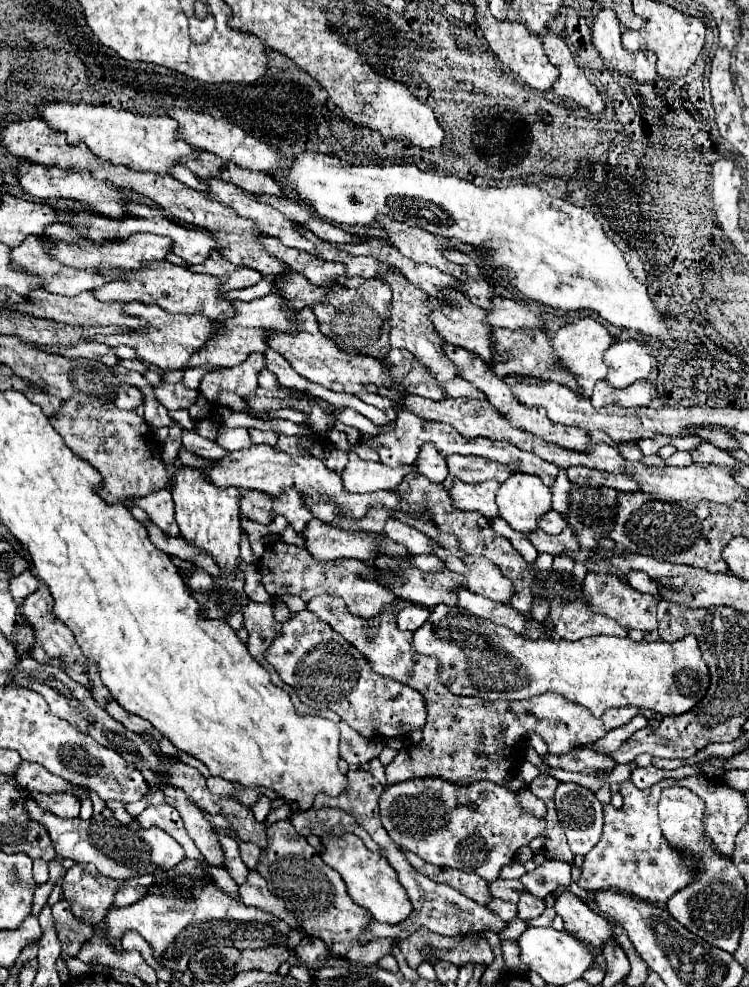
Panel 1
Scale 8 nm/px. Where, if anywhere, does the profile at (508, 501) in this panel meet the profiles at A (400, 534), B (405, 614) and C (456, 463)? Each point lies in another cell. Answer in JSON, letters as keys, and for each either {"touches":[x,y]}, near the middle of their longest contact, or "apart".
{"A":"apart","B":"apart","C":{"touches":[508,477]}}

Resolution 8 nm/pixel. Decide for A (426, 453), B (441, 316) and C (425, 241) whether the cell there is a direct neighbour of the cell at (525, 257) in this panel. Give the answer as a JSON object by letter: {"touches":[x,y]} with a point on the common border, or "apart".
{"A":"apart","B":"apart","C":{"touches":[415,226]}}

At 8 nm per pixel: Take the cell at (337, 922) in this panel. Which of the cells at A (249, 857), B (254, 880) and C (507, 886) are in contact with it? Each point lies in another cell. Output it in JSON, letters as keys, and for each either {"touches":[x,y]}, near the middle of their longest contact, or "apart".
{"A":{"touches":[258,859]},"B":{"touches":[279,898]},"C":"apart"}

